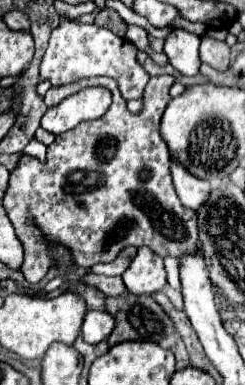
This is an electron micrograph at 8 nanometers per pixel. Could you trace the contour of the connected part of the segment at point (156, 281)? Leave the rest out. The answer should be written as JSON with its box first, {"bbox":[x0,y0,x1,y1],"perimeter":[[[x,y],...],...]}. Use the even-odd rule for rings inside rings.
{"bbox":[123,247,167,293],"perimeter":[[[139,247],[133,263],[123,273],[123,283],[131,293],[157,293],[167,285],[163,259],[149,247]]]}

